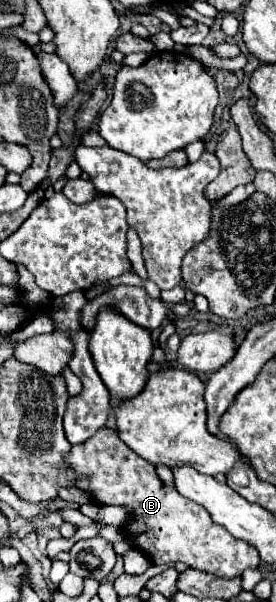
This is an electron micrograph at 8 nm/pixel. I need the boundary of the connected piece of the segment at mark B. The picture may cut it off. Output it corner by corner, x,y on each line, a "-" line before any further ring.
106,426
88,442
72,446
68,464
78,476
76,486
88,490
96,502
128,508
130,518
122,530
134,548
146,554
152,564
184,562
194,570
210,572
218,578
236,578
242,576
244,570
260,566
260,556
248,542
228,534
200,504
176,494
174,488
164,488
156,468
136,456
136,452
118,438
116,430

